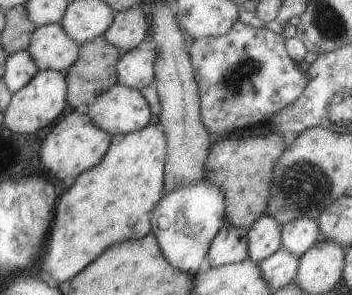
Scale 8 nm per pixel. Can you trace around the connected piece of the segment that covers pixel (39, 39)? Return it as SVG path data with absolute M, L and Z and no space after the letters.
M61 24L35 28L27 52L39 70L67 72L79 58L79 44L67 36Z

